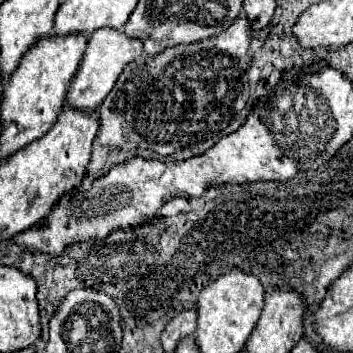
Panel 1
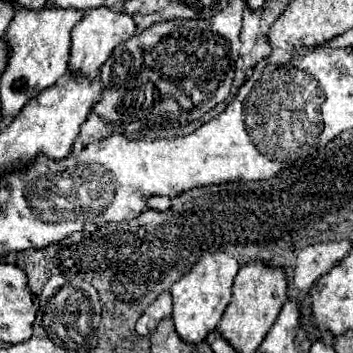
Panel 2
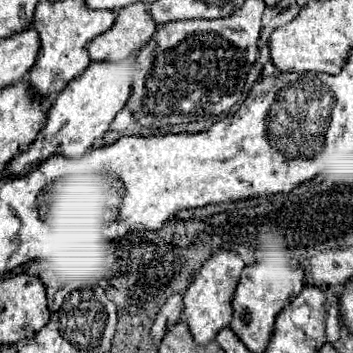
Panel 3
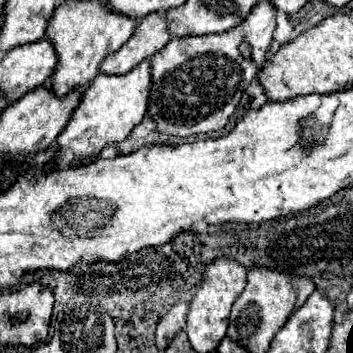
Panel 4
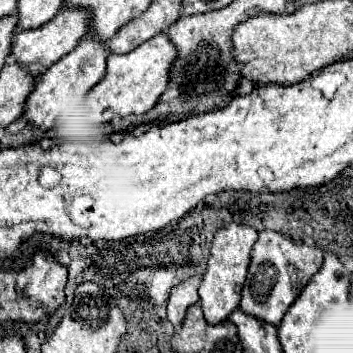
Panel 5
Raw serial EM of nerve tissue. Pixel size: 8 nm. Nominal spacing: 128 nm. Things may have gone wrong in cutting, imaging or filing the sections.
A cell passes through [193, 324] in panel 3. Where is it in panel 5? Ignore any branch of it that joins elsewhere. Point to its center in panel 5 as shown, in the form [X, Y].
[231, 252]

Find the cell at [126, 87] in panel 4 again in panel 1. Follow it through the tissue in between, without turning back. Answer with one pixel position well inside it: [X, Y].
[16, 195]

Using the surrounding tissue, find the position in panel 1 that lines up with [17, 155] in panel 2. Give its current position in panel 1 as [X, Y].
[39, 169]

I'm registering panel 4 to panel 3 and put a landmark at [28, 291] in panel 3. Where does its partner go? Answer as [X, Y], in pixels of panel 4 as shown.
[31, 308]

